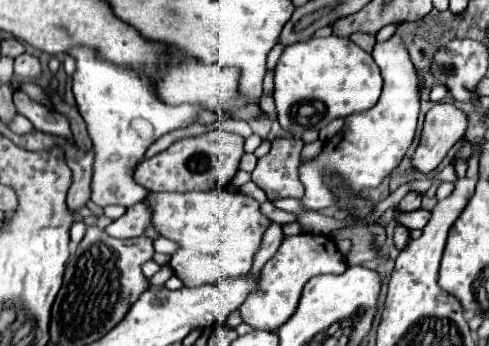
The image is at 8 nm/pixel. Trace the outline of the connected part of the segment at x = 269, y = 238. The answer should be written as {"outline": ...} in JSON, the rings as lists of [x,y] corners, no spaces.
{"outline":[[[271,223],[271,225],[269,225],[269,229],[265,231],[265,235],[263,235],[261,249],[257,251],[257,255],[255,255],[255,259],[253,259],[253,267],[251,267],[251,271],[253,271],[253,273],[261,271],[261,267],[265,265],[265,261],[277,253],[277,249],[279,249],[279,245],[281,245],[281,241],[283,241],[283,239],[284,234],[281,233],[281,225]]]}

